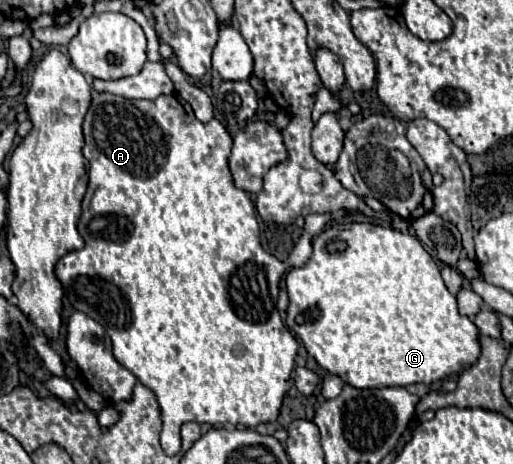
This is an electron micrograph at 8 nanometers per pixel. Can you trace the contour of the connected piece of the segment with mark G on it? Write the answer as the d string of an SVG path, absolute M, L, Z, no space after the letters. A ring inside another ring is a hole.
M338 223L338 225L326 227L322 233L312 237L312 247L314 247L314 255L308 261L308 265L304 265L300 269L290 269L286 275L286 291L288 291L288 299L290 299L290 307L286 313L286 325L304 343L308 355L314 357L322 369L326 369L332 375L338 375L344 383L348 383L356 389L372 389L372 387L392 387L392 385L406 387L412 383L430 385L436 381L458 377L464 369L472 367L478 361L478 357L480 357L478 327L470 319L466 319L458 313L456 297L446 289L436 261L424 251L424 247L420 245L420 241L416 237L402 233L398 229L392 229L388 225Z

